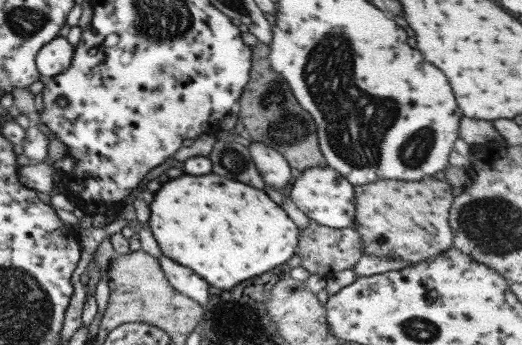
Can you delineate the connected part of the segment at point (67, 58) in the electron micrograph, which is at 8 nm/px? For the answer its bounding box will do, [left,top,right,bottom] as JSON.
[35,36,73,78]

